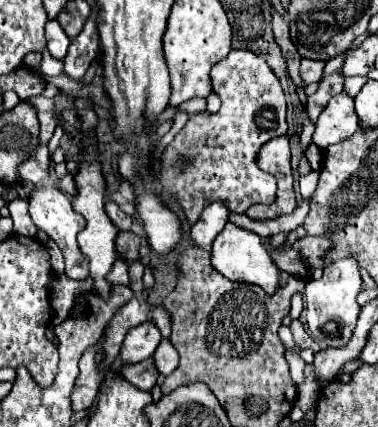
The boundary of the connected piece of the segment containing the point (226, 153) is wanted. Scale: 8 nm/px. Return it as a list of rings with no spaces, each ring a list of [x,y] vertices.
[[[235,49],[229,53],[229,57],[219,61],[211,69],[211,81],[213,81],[213,91],[221,97],[221,109],[213,115],[199,113],[189,117],[185,127],[177,133],[173,143],[163,153],[161,193],[169,195],[175,203],[181,205],[191,225],[199,221],[201,211],[215,201],[223,201],[231,213],[245,213],[251,205],[257,205],[257,203],[271,205],[271,201],[275,201],[277,183],[273,175],[257,169],[255,157],[259,147],[265,145],[265,141],[287,133],[285,95],[281,91],[279,79],[271,71],[263,55],[247,49]]]

